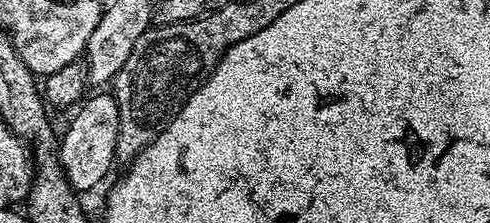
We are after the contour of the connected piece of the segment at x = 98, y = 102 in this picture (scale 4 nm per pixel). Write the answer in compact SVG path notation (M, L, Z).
M116 94L91 95L73 111L78 110L74 113L65 135L63 131L59 139L59 158L63 165L63 173L78 193L95 190L108 177L109 170L117 159L119 105Z

